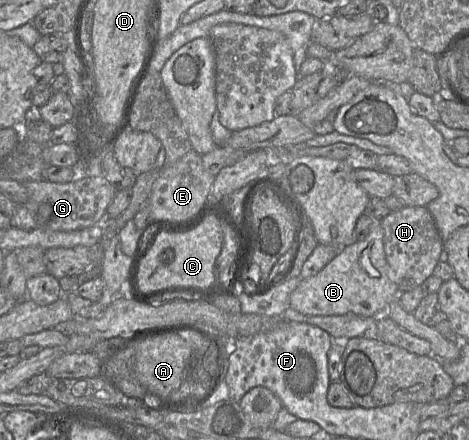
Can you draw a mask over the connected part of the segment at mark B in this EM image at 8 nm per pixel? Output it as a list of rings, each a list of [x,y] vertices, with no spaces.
[[[376,221],[362,241],[340,250],[320,272],[303,279],[291,293],[289,307],[310,316],[356,314],[361,317],[379,317],[385,314],[392,300],[399,299],[400,290],[392,280],[392,271],[386,261],[383,246],[383,228]]]

